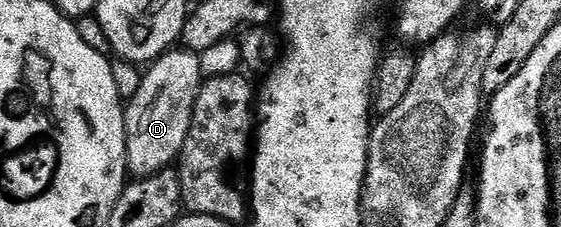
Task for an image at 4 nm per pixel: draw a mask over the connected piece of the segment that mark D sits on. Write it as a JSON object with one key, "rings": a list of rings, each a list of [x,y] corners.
{"rings":[[[174,46],[148,65],[139,90],[125,104],[125,167],[130,177],[154,176],[176,165],[191,130],[193,107],[203,83],[201,60],[198,53]]]}

